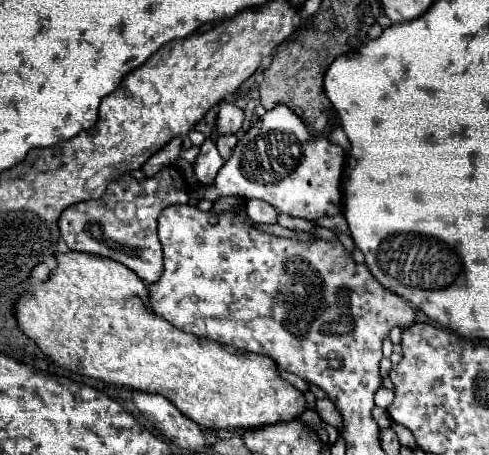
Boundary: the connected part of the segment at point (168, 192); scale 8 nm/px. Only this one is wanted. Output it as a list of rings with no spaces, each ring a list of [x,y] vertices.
[[[169,165],[163,167],[155,177],[137,181],[129,173],[111,181],[103,197],[75,203],[67,207],[59,217],[59,233],[69,249],[97,253],[113,261],[123,263],[137,273],[147,285],[159,279],[163,273],[163,251],[157,239],[157,217],[173,203],[187,203],[187,187],[181,173]]]

